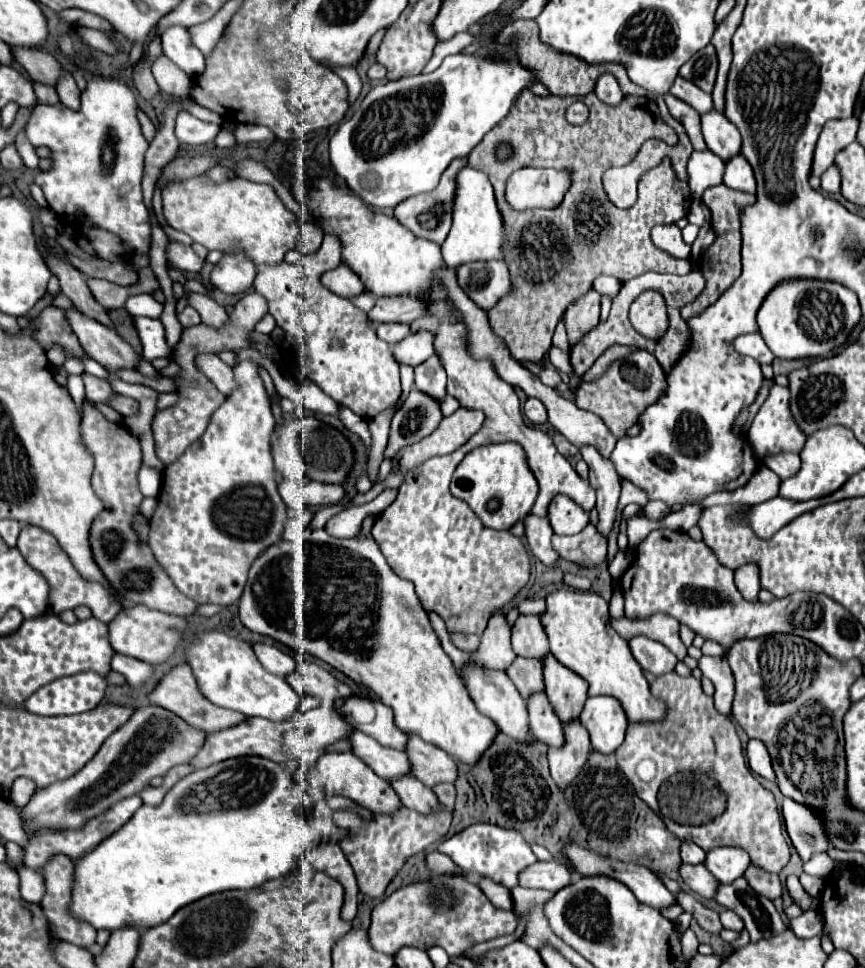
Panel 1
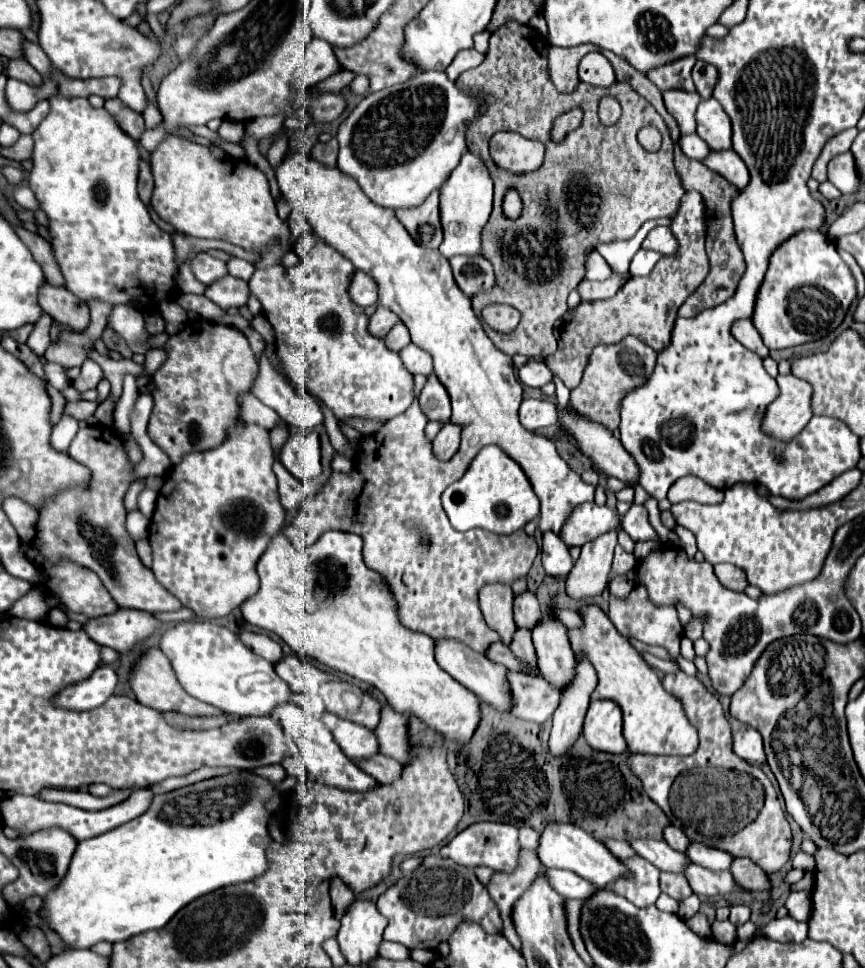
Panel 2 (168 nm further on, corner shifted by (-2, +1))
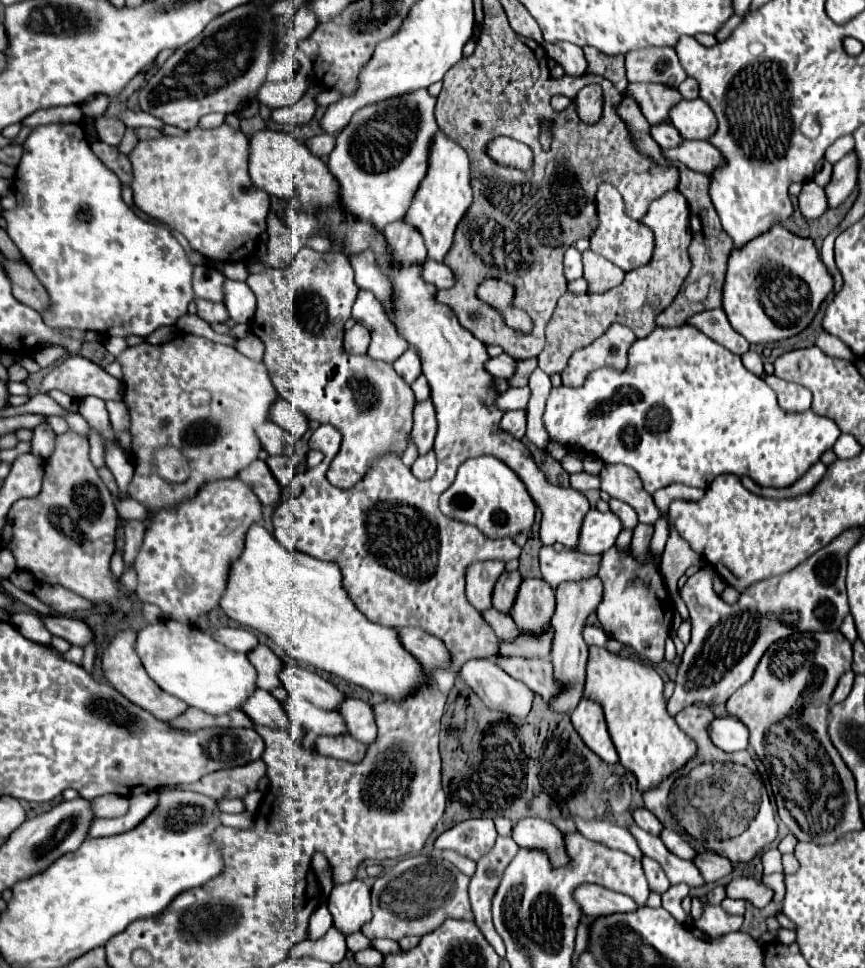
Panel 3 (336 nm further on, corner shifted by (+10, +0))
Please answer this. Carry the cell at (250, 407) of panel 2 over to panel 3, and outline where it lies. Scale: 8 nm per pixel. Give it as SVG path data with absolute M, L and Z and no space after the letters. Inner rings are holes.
M264 421L262 425L256 427L258 439L262 443L262 447L268 451L268 455L292 455L294 453L294 443L296 439L282 427L278 427L272 421Z

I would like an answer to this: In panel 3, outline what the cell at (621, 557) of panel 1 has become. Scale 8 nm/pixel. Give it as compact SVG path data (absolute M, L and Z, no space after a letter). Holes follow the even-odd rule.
M540 547L540 571L542 579L556 589L562 581L578 581L598 573L602 555L586 555L576 549L564 549L556 553L552 547Z

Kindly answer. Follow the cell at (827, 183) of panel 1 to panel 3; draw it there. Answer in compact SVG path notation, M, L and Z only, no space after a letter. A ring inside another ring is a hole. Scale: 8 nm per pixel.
M814 181L804 183L802 193L798 195L798 203L800 203L800 211L806 219L818 219L828 209L826 193Z

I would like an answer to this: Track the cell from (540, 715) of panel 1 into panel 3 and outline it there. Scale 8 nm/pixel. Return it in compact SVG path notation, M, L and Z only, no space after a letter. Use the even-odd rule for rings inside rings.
M474 659L474 661L464 663L462 669L460 669L460 679L490 709L500 709L502 713L508 713L508 715L514 715L514 717L526 717L530 713L530 709L532 709L532 701L534 701L532 689L528 689L524 683L512 679L508 673L500 671L500 667L496 667L490 659Z

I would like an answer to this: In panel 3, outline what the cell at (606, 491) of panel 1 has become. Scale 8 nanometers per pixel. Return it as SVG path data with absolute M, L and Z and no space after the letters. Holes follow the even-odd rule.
M588 577L588 581L568 581L558 585L556 589L556 613L552 617L552 665L558 691L554 693L552 701L548 701L554 713L572 713L578 701L582 699L584 681L586 681L586 659L588 659L588 645L582 639L582 627L586 617L598 607L602 599L602 581L598 577Z

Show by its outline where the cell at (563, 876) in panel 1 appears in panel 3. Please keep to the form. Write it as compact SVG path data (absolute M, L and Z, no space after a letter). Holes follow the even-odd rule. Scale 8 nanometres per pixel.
M584 883L576 887L572 897L576 897L576 903L582 907L586 917L624 913L624 911L634 911L638 907L628 895L604 889L594 883Z

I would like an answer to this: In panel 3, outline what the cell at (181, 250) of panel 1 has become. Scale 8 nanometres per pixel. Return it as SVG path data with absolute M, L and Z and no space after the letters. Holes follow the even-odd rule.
M196 265L194 267L192 285L194 285L196 297L212 299L212 301L224 301L222 281L224 281L224 275L218 269L214 269L210 265Z

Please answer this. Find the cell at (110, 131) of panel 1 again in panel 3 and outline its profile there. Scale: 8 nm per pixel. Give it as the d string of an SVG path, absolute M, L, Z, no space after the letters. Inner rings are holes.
M52 123L52 125L34 127L30 131L28 139L24 141L22 149L24 149L24 153L22 153L22 159L20 159L16 175L14 175L14 187L16 187L18 205L12 211L4 211L4 219L8 221L8 227L6 227L8 235L18 245L18 249L22 251L26 263L32 267L32 271L36 273L40 283L50 293L52 307L42 313L44 323L48 327L52 327L52 329L56 329L56 327L78 327L78 329L84 329L84 331L102 331L102 335L116 335L116 337L128 337L130 333L140 335L140 337L148 337L154 329L158 329L162 325L174 325L176 319L186 313L188 303L194 299L194 291L192 291L192 265L186 261L186 253L184 253L182 245L176 241L176 237L172 235L170 227L164 225L164 223L154 225L150 221L140 219L124 203L124 199L120 195L120 179L90 149L90 143L86 141L84 129L78 123Z

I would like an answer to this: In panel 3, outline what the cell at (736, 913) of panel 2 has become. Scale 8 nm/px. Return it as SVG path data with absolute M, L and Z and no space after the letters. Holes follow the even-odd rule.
M724 899L720 907L730 915L744 915L744 899Z

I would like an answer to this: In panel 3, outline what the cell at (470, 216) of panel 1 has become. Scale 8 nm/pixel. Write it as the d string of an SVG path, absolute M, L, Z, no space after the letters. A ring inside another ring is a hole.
M436 133L430 153L430 167L428 177L422 181L410 209L406 221L420 229L424 243L428 247L428 257L434 261L444 261L448 249L452 249L456 225L462 221L464 213L472 205L472 185L470 185L470 161L466 151L444 137L444 133Z

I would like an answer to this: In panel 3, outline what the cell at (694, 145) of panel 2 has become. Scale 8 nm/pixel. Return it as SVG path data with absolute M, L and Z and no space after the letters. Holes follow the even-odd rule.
M666 123L654 125L654 127L652 127L652 137L654 137L654 141L656 141L662 149L672 149L672 147L676 147L676 145L682 145L682 141L684 141L684 139L680 137L678 129L672 127L672 125L666 125Z

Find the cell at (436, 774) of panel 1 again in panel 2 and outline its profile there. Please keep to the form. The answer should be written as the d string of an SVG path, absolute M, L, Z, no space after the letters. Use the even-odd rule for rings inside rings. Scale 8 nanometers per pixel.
M382 706L380 710L380 722L374 728L374 736L378 738L378 746L382 754L388 754L390 758L398 760L400 764L406 764L410 760L408 754L408 722L406 714L394 712L392 706Z

